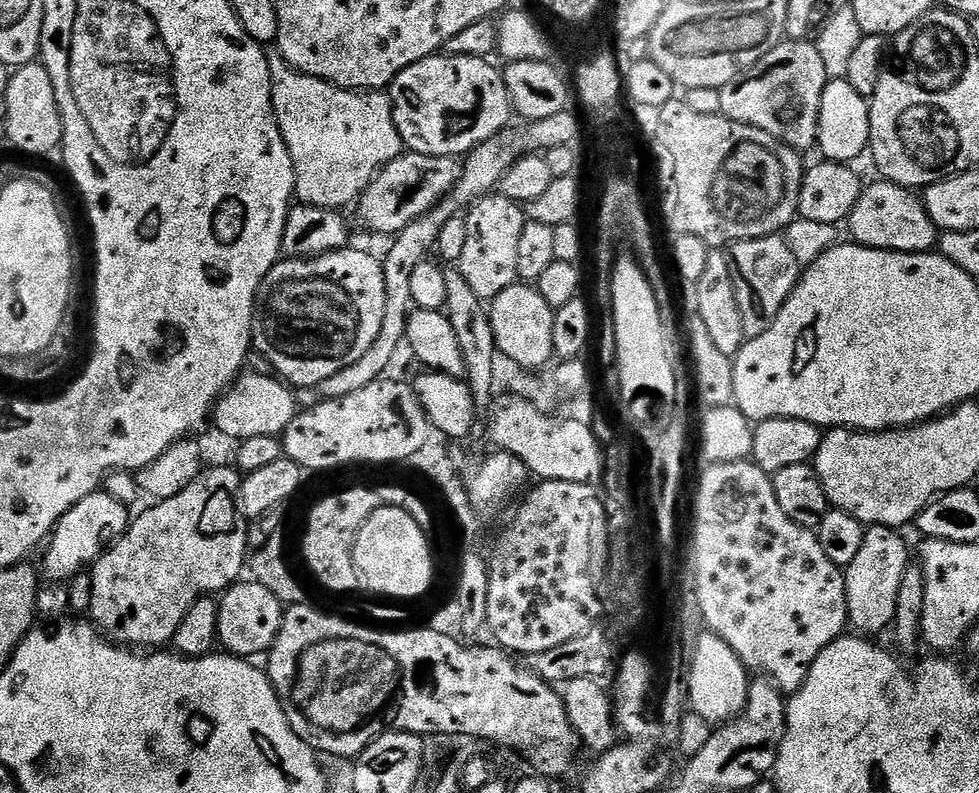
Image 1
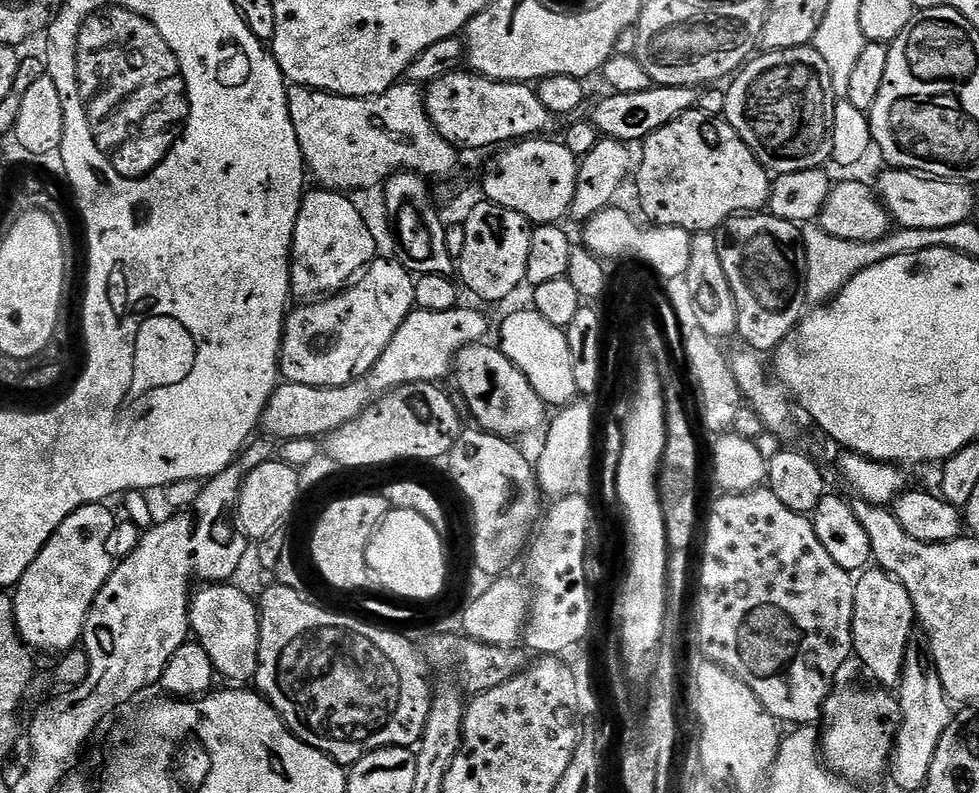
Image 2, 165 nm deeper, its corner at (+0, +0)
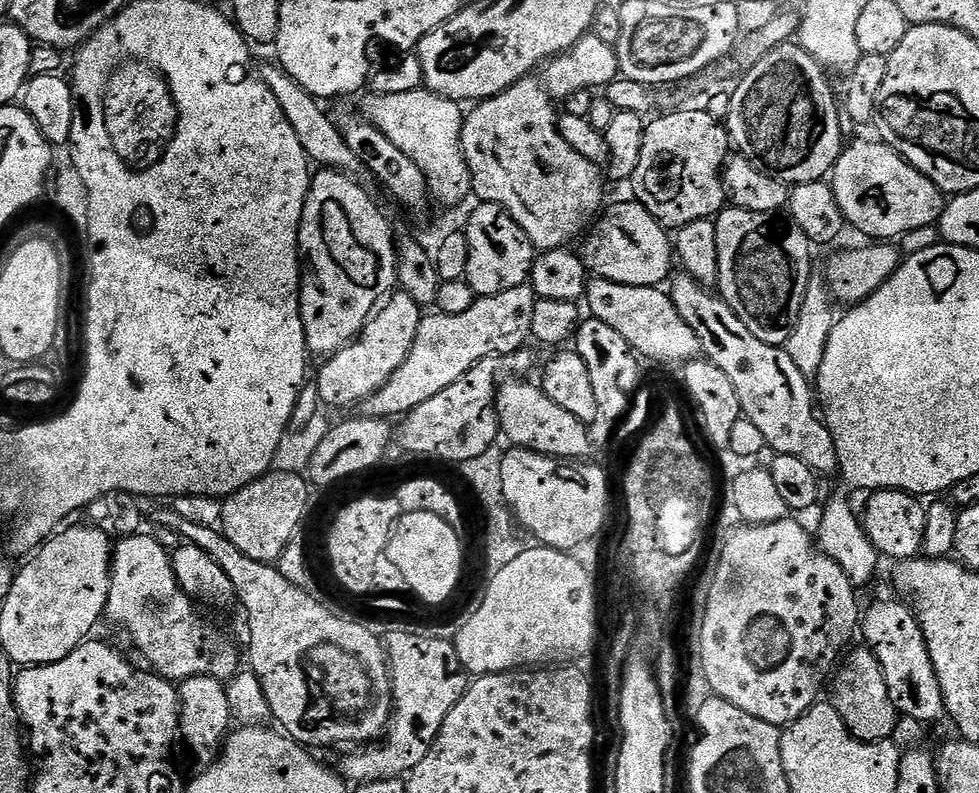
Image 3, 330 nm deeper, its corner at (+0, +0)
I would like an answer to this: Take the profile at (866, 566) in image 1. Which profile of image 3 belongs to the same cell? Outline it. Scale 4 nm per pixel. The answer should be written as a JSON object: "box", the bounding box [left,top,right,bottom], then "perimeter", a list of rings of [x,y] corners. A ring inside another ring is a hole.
{"box":[862,600,946,722],"perimeter":[[[880,600],[869,608],[867,605],[862,616],[863,643],[882,666],[882,674],[890,690],[890,702],[894,702],[897,713],[921,722],[936,720],[946,712],[942,686],[938,682],[934,662],[930,662],[928,643],[915,611],[907,603],[904,604],[896,600]]]}

